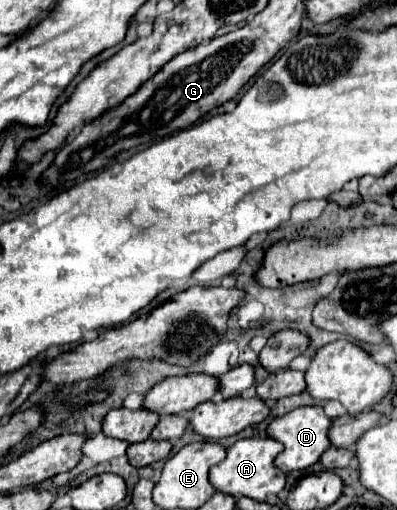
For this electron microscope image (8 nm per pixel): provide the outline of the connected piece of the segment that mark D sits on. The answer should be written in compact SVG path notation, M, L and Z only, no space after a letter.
M305 406L305 408L297 408L281 418L275 418L269 428L267 434L275 440L279 440L281 444L285 444L285 450L279 454L279 458L275 460L275 464L285 470L303 470L309 468L313 464L317 464L321 460L321 454L331 446L329 440L329 430L331 430L333 420L329 416L325 416L321 406Z

